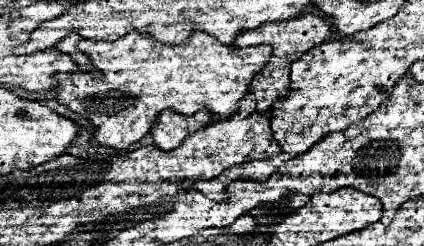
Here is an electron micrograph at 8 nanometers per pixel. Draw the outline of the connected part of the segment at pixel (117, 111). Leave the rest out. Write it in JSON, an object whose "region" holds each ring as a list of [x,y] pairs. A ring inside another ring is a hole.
{"region":[[[129,32],[127,36],[123,36],[123,38],[119,38],[119,40],[115,40],[115,42],[95,42],[95,40],[81,40],[79,42],[79,52],[83,52],[87,58],[89,58],[89,62],[93,64],[93,68],[81,68],[79,66],[79,70],[75,72],[75,74],[59,74],[57,76],[57,92],[55,92],[55,100],[59,100],[63,106],[67,106],[67,108],[71,108],[77,116],[81,116],[81,118],[87,118],[93,126],[95,126],[95,132],[93,132],[93,142],[97,144],[97,146],[107,146],[107,148],[113,148],[113,150],[125,150],[125,148],[129,148],[131,144],[135,144],[135,142],[139,142],[149,130],[151,130],[151,126],[157,122],[157,116],[165,110],[165,108],[171,108],[171,110],[175,110],[175,112],[179,112],[179,114],[185,114],[185,116],[191,116],[191,114],[195,114],[197,110],[201,110],[201,108],[207,108],[209,112],[213,112],[213,114],[217,114],[217,116],[223,116],[223,118],[229,118],[231,114],[235,114],[237,112],[237,108],[239,108],[239,100],[249,92],[249,84],[251,84],[251,80],[253,80],[253,76],[267,64],[267,60],[269,60],[269,56],[271,56],[271,46],[253,46],[253,48],[233,48],[233,46],[225,46],[225,44],[219,44],[215,38],[211,38],[209,34],[201,34],[201,32],[193,32],[193,36],[187,40],[187,44],[181,44],[181,46],[165,46],[165,44],[161,44],[161,42],[157,42],[157,40],[153,40],[151,36],[143,36],[143,34],[139,34],[139,32]],[[93,70],[99,70],[103,76],[101,78],[97,78],[95,74],[93,74]]]}

